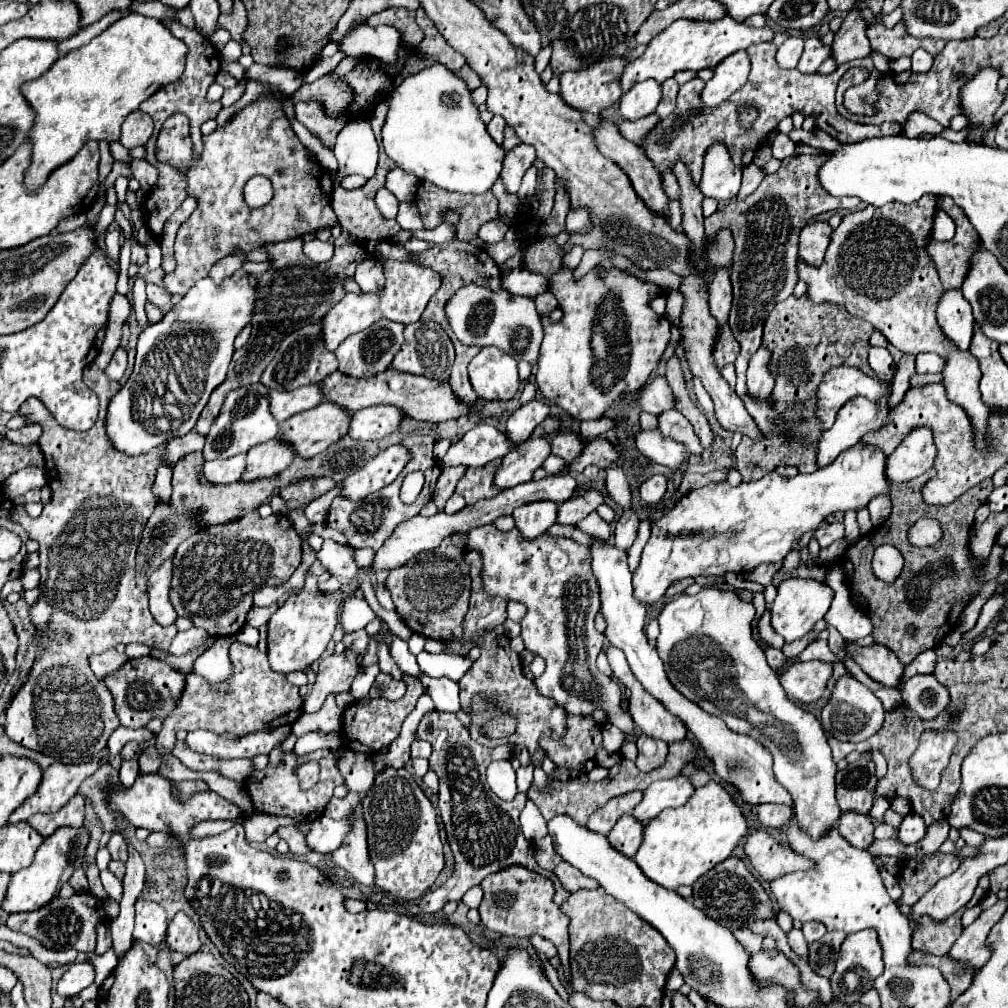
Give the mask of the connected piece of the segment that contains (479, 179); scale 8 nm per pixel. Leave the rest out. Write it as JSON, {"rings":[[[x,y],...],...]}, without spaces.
{"rings":[[[436,62],[420,70],[418,74],[404,78],[404,82],[396,86],[392,94],[388,94],[386,104],[388,114],[382,126],[382,144],[386,156],[394,160],[398,168],[408,174],[414,174],[420,180],[428,180],[444,190],[454,190],[462,194],[484,194],[486,190],[490,190],[502,170],[504,150],[486,132],[478,106],[472,100],[472,90],[460,76],[456,76],[444,64]]]}

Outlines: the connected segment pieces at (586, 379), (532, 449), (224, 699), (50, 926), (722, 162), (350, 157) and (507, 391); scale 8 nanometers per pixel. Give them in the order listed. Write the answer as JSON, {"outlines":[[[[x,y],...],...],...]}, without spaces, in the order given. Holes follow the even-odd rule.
{"outlines":[[[[562,266],[548,282],[548,290],[556,296],[560,310],[564,312],[560,322],[550,324],[542,316],[544,340],[540,346],[536,384],[542,396],[550,402],[556,402],[566,414],[576,420],[596,420],[608,408],[608,402],[614,402],[622,392],[640,390],[650,374],[658,368],[662,354],[670,342],[670,322],[664,316],[658,316],[650,308],[650,300],[662,294],[662,288],[646,282],[634,274],[628,274],[620,268],[592,268],[582,278],[574,278],[574,270]],[[594,340],[600,342],[604,350],[594,350]]],[[[546,438],[528,440],[520,446],[520,450],[510,452],[500,468],[496,470],[496,486],[510,488],[532,480],[532,474],[536,468],[542,466],[542,462],[550,456],[550,442]]],[[[234,640],[230,644],[230,660],[234,664],[234,676],[224,684],[212,686],[202,676],[188,674],[180,704],[163,720],[162,730],[156,734],[156,748],[162,756],[172,752],[176,744],[176,730],[212,730],[216,734],[232,732],[236,736],[244,736],[258,730],[274,730],[284,724],[292,724],[302,714],[299,688],[288,684],[284,674],[268,668],[268,658],[264,652]]],[[[74,894],[72,898],[54,898],[48,902],[48,906],[42,906],[40,910],[28,912],[28,914],[10,914],[6,920],[6,926],[10,930],[28,934],[36,938],[42,946],[48,946],[52,950],[68,950],[74,948],[78,952],[94,952],[96,948],[96,930],[94,926],[104,920],[102,914],[102,902],[96,900],[92,894]]],[[[722,142],[712,144],[704,154],[704,172],[700,180],[700,190],[706,198],[714,198],[718,202],[728,202],[736,198],[740,190],[742,168],[738,168],[728,148]]],[[[368,118],[348,120],[330,148],[338,160],[338,172],[372,178],[378,164],[378,142]]],[[[482,348],[468,366],[470,382],[478,398],[486,400],[508,400],[514,398],[520,380],[516,360],[496,348]]]]}

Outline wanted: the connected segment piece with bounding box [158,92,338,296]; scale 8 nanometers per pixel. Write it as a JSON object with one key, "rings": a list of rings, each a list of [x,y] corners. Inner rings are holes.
{"rings":[[[260,94],[256,102],[246,104],[224,126],[204,136],[204,150],[194,162],[188,118],[174,114],[164,122],[158,134],[158,158],[172,166],[188,166],[188,194],[198,200],[196,210],[188,222],[180,226],[176,236],[176,270],[164,276],[164,286],[170,294],[184,296],[196,280],[208,276],[216,258],[222,258],[216,256],[216,252],[222,254],[224,250],[224,256],[232,254],[234,248],[250,252],[264,244],[292,240],[306,232],[338,224],[330,206],[330,172],[308,160],[304,144],[298,140],[284,114],[284,100],[280,94]],[[256,174],[272,182],[274,198],[266,206],[250,208],[244,202],[242,188],[248,178]],[[210,234],[216,234],[214,242],[210,242]]]}

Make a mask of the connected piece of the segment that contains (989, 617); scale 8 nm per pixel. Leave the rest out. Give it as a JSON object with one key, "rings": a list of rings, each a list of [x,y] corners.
{"rings":[[[995,596],[1000,598],[991,598],[989,599],[981,609],[979,618],[975,627],[969,632],[963,634],[963,641],[968,642],[974,638],[980,636],[987,626],[992,622],[996,617],[998,612],[1005,604],[1005,596]]]}

